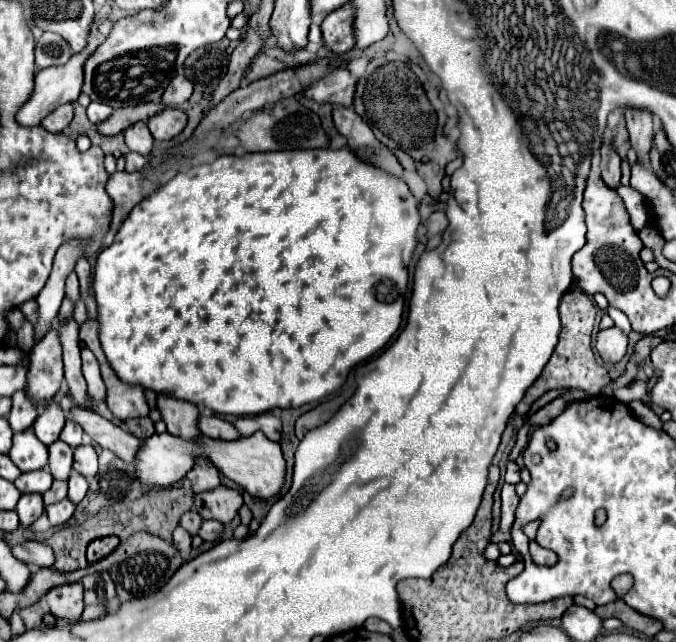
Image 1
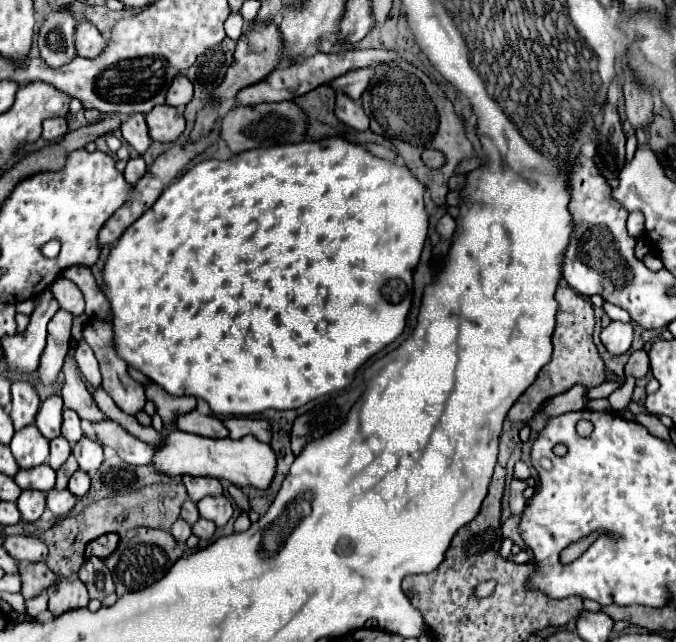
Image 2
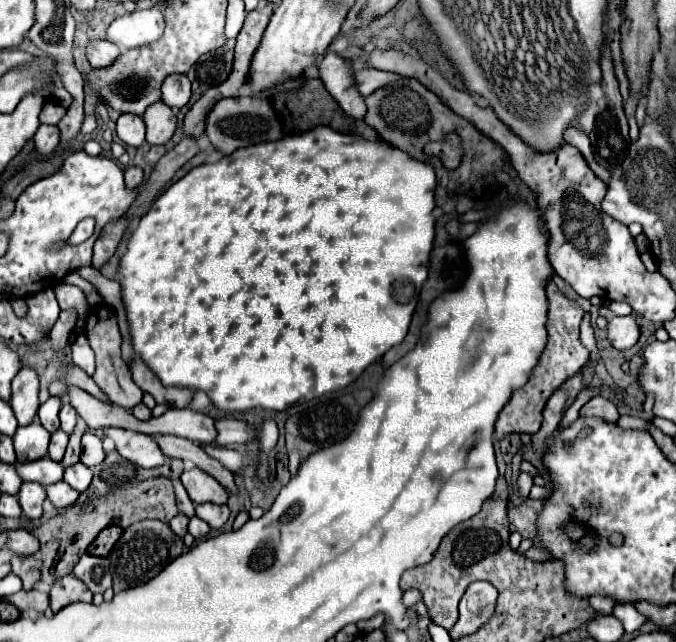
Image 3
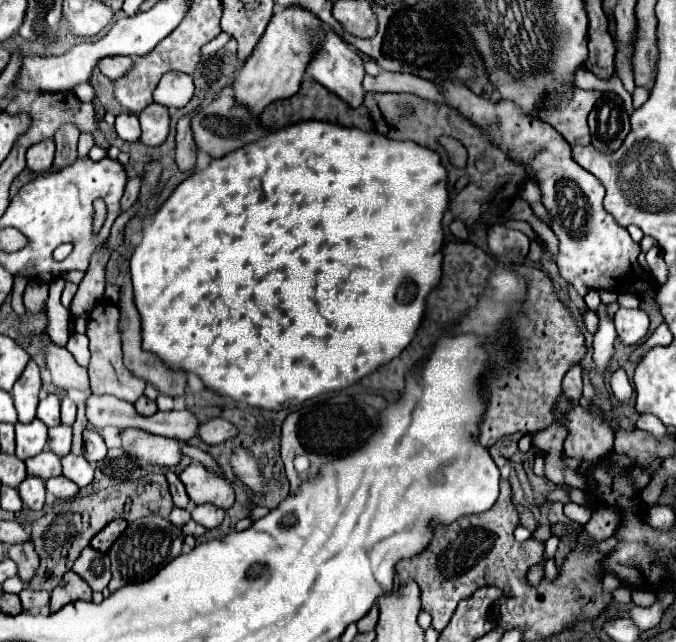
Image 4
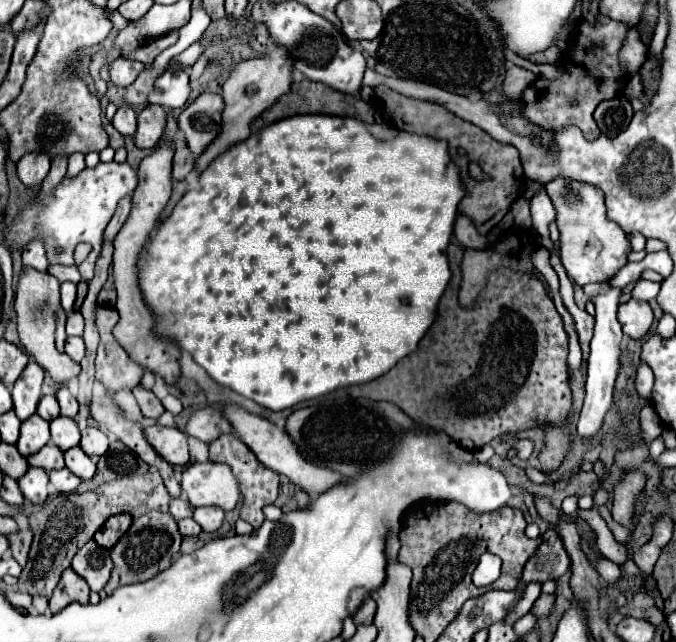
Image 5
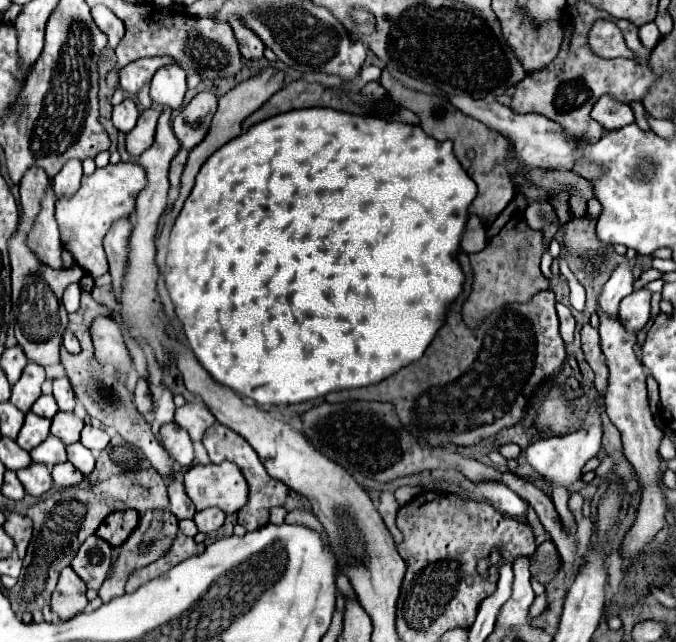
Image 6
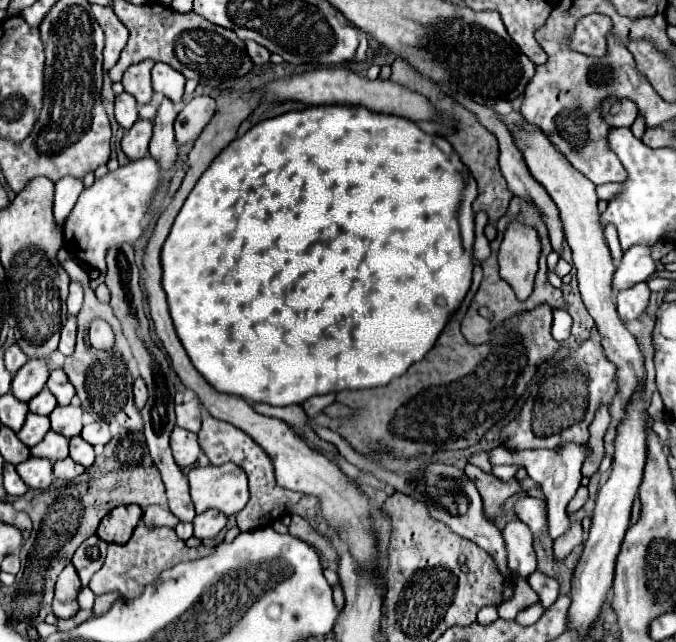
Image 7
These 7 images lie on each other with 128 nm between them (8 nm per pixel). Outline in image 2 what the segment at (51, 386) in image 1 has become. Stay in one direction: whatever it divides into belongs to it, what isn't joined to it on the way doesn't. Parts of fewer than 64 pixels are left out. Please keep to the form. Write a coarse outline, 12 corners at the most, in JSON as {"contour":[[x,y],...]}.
{"contour":[[59,309],[48,324],[40,380],[56,382],[70,350],[74,316]]}

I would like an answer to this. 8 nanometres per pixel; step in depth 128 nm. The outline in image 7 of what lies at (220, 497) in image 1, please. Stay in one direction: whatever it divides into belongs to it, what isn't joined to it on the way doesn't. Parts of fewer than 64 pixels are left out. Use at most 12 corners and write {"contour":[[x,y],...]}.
{"contour":[[220,510],[198,514],[196,538],[214,538],[226,526]]}

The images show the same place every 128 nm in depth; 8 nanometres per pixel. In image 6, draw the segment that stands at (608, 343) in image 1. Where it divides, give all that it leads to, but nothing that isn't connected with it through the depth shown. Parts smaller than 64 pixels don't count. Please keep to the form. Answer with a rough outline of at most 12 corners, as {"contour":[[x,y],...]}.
{"contour":[[640,288],[620,302],[626,330],[640,330],[650,318],[650,290]]}

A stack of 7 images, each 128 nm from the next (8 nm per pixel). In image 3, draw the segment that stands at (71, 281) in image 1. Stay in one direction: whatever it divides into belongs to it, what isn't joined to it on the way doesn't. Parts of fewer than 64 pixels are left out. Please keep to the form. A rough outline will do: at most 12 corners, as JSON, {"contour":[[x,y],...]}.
{"contour":[[60,284],[56,292],[62,310],[74,308],[84,318],[88,306],[78,286]]}

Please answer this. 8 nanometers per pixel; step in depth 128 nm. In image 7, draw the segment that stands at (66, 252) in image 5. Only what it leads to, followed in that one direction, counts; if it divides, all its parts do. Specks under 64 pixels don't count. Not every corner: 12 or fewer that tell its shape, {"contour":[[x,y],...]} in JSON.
{"contour":[[128,162],[80,194],[64,248],[106,272],[144,230],[162,170]]}

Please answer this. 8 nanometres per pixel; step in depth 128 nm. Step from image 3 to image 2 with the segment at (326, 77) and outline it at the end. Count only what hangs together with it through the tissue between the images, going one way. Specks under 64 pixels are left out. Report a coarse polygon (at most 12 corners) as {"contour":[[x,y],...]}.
{"contour":[[336,92],[336,116],[354,130],[368,128],[364,108]]}

